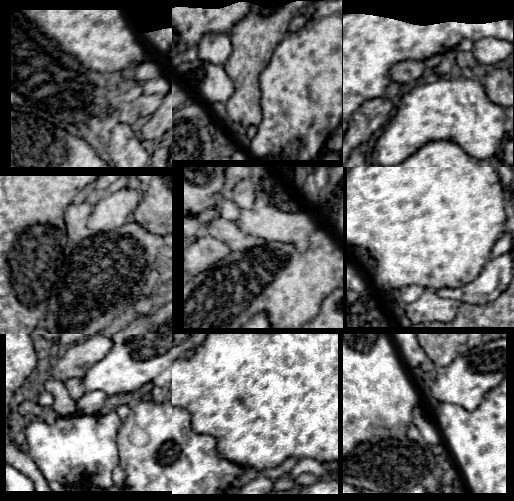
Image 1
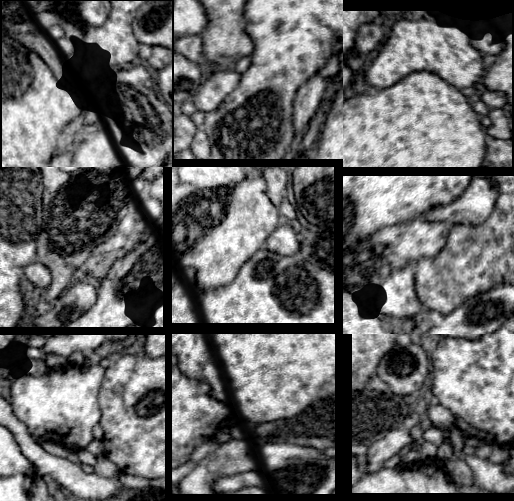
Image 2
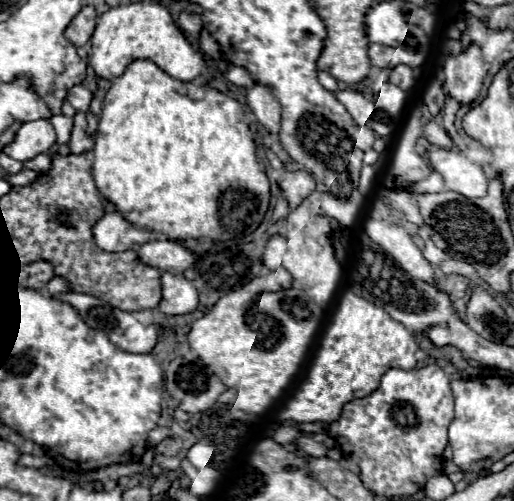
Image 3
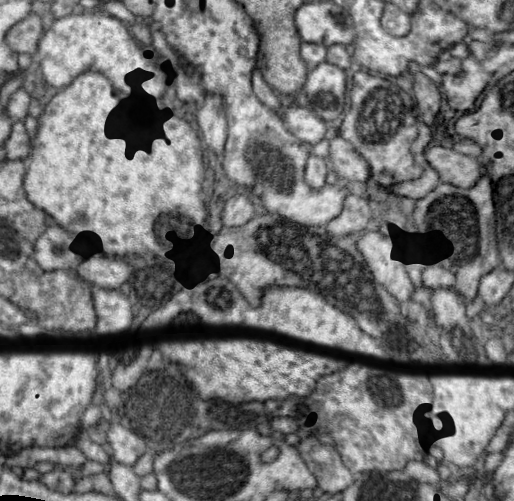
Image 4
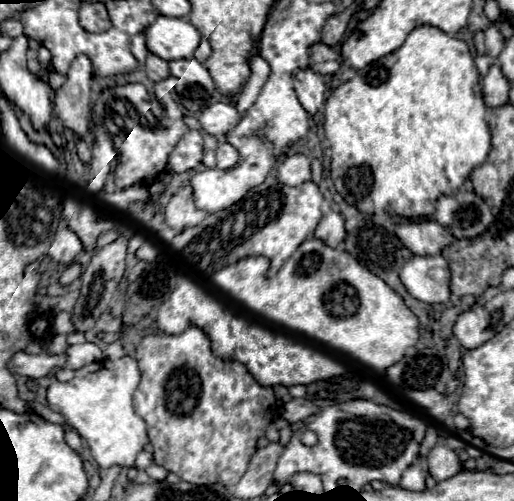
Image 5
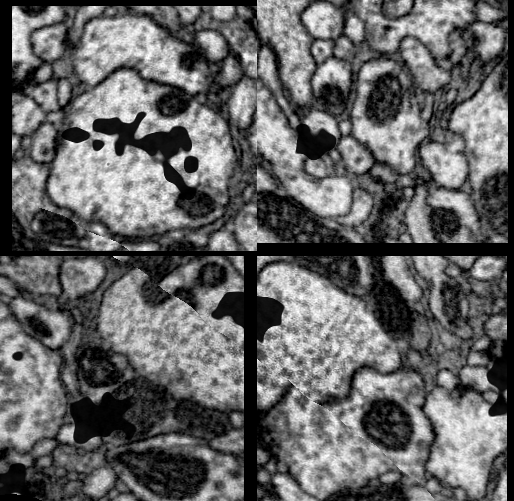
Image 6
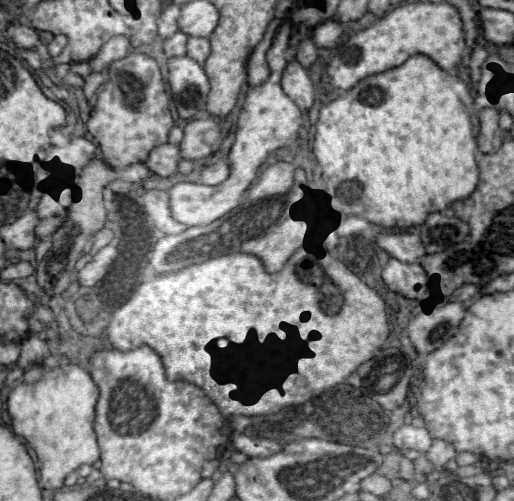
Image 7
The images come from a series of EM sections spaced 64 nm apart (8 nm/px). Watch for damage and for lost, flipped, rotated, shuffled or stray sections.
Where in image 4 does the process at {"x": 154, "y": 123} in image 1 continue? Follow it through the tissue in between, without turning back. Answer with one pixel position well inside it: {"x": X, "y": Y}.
{"x": 433, "y": 30}

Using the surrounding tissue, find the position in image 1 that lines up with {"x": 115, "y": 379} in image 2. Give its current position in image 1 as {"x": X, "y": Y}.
{"x": 134, "y": 424}

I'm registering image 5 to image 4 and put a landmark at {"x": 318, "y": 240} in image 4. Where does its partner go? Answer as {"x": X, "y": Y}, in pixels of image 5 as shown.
{"x": 214, "y": 225}

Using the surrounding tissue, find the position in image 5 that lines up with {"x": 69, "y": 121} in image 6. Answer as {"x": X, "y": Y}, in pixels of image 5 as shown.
{"x": 471, "y": 63}

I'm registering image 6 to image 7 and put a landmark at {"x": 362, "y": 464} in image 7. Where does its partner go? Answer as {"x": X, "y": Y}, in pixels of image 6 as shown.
{"x": 119, "y": 458}

